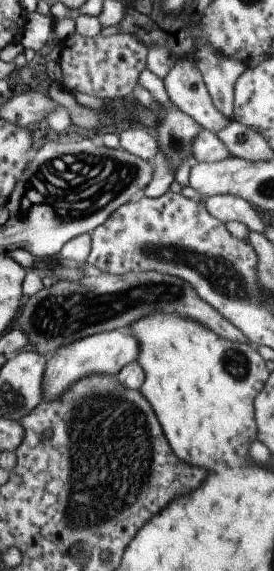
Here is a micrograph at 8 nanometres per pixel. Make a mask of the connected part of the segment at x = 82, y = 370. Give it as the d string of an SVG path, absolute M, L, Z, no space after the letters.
M110 330L92 334L79 339L71 344L56 348L52 353L51 360L46 361L41 385L42 400L51 402L55 400L67 387L75 384L79 379L91 376L114 376L124 365L135 361L138 347L136 341L118 330Z

